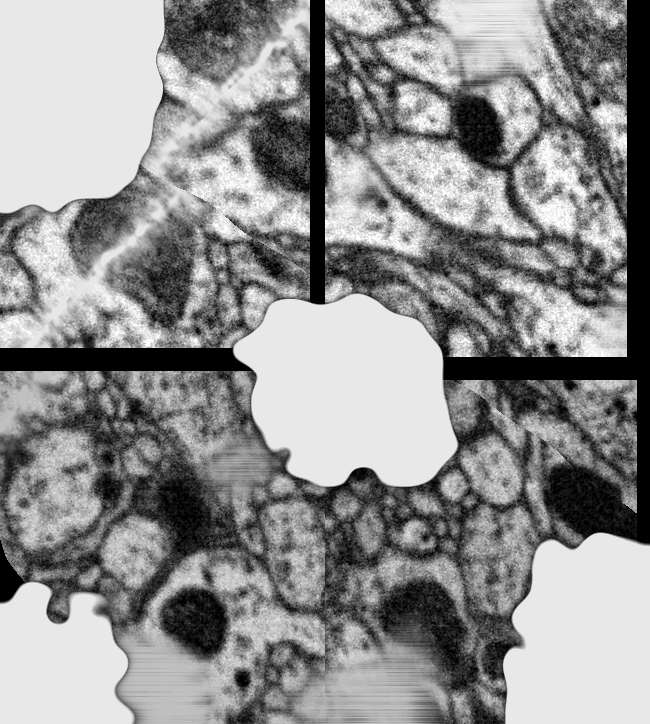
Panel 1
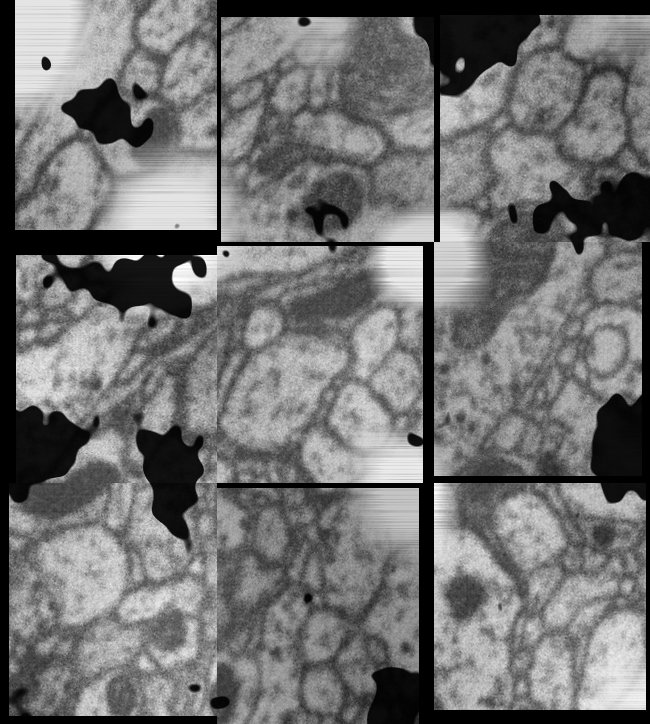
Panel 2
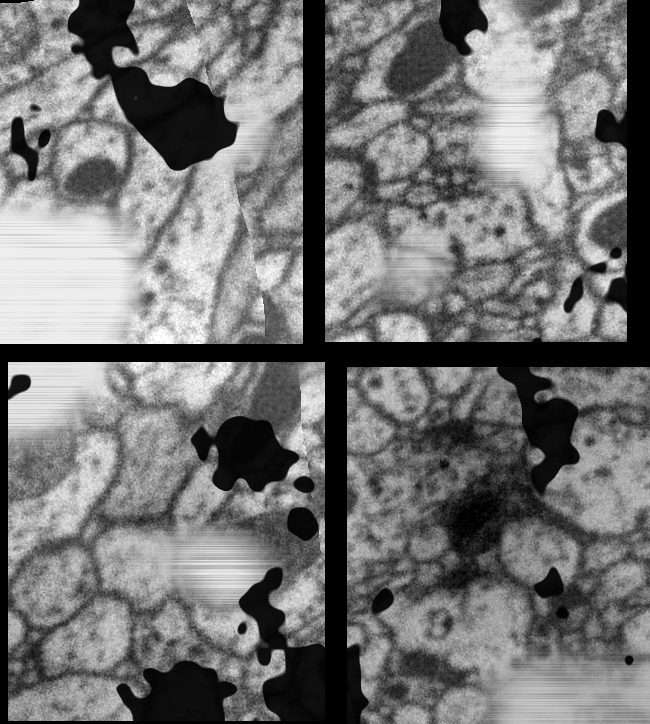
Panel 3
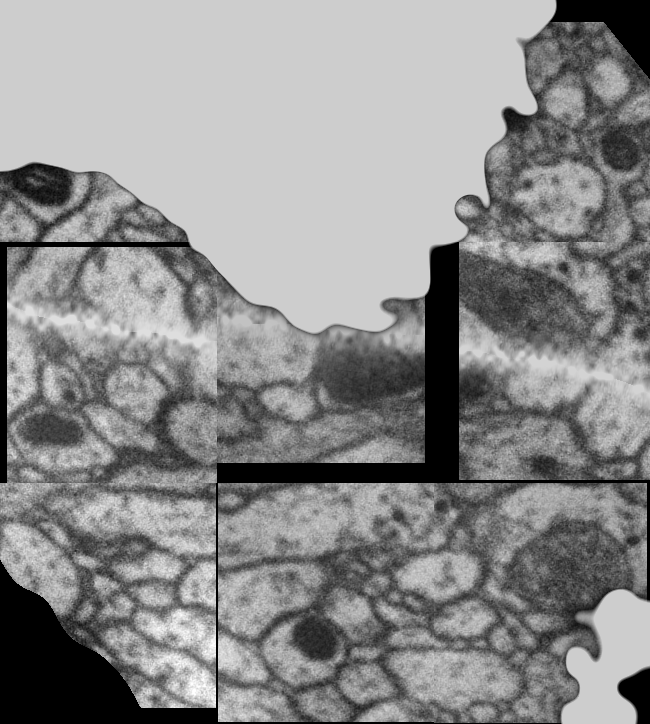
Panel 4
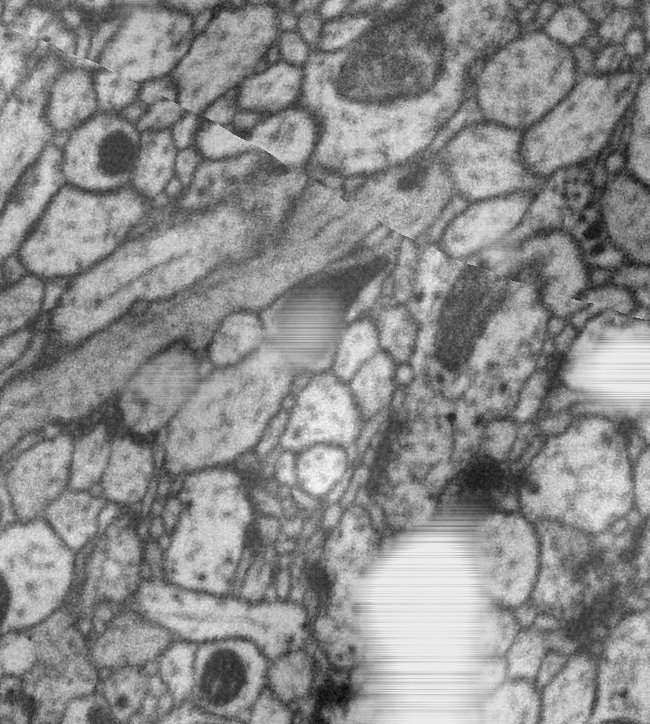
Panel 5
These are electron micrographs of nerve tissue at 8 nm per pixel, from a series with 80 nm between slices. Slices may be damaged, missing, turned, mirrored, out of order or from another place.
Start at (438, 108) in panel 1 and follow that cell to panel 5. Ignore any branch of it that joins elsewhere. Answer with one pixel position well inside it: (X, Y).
(154, 163)

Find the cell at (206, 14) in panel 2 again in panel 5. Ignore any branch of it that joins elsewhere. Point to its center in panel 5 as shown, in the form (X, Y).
(152, 40)

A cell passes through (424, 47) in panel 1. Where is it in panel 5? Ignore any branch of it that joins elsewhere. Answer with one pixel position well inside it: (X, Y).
(116, 87)

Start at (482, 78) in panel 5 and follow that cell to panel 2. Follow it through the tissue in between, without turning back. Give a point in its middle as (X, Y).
(546, 87)

